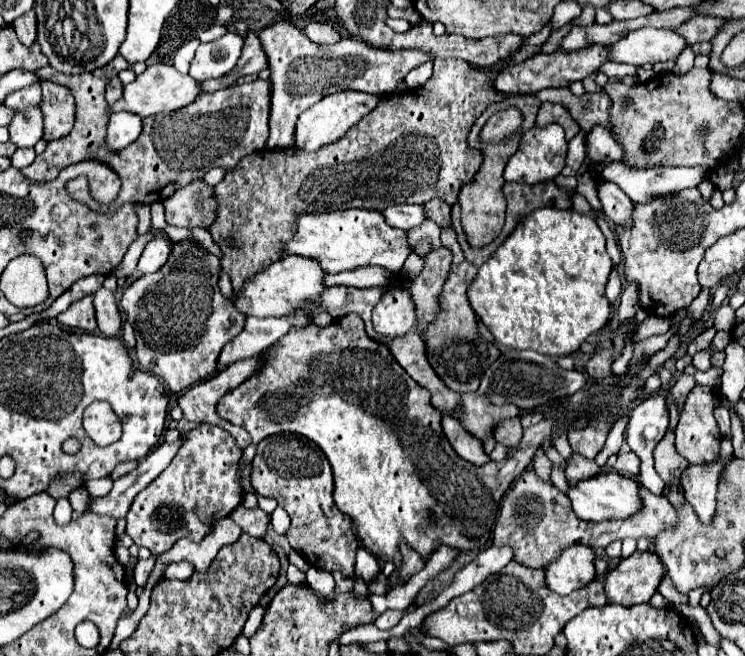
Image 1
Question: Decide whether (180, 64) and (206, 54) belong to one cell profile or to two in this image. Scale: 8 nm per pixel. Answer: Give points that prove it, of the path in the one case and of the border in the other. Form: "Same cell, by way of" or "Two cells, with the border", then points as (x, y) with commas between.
Two cells, with the border (188, 74), (191, 61), (193, 60), (193, 57), (195, 56), (196, 50), (199, 48), (199, 45), (202, 43)

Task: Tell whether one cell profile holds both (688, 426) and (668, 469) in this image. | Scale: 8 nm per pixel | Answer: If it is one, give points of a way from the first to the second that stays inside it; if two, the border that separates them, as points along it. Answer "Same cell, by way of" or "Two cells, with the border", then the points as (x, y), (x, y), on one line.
Two cells, with the border (680, 410), (679, 424), (674, 428), (676, 433), (675, 447), (690, 464)

